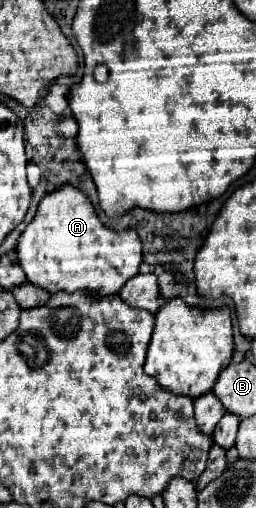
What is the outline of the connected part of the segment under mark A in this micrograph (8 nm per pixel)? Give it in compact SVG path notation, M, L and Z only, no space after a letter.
M65 183L41 199L35 217L19 237L17 261L27 281L37 283L49 293L89 289L101 295L113 295L139 273L143 251L137 231L113 231L105 227L87 195L71 183Z

